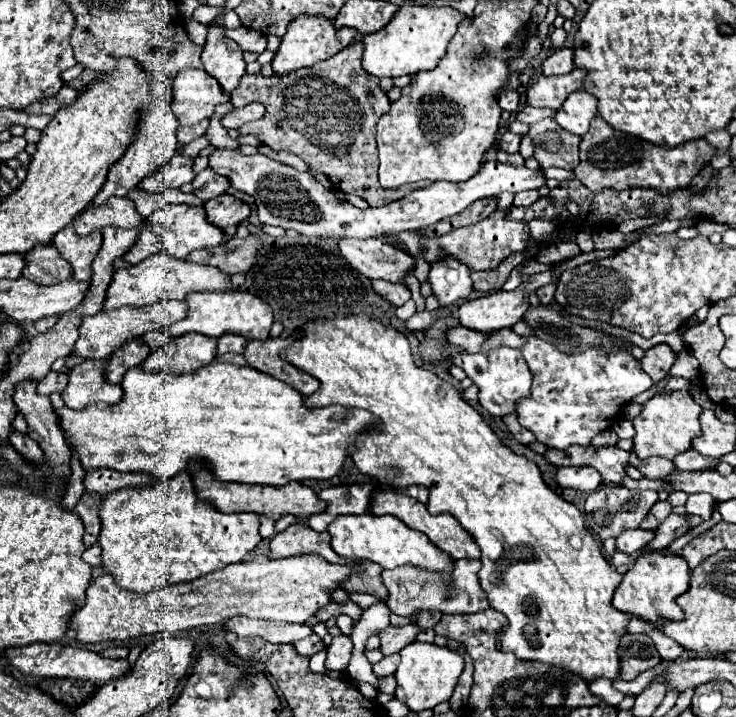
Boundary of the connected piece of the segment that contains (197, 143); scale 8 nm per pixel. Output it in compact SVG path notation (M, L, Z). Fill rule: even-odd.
M201 136L201 138L195 138L193 142L189 142L189 144L185 144L185 146L181 146L179 150L181 150L181 154L183 156L187 156L187 158L195 158L205 146L209 146L209 142L207 142L207 138L205 136Z

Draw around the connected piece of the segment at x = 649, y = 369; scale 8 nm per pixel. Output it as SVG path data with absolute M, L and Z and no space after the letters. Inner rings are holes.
M659 344L659 346L653 346L651 350L647 350L641 364L653 382L661 382L669 374L675 358L677 358L677 354L667 344Z

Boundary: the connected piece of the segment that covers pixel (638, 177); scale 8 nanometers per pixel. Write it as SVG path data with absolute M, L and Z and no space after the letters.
M595 116L589 132L581 138L581 164L573 170L577 180L589 190L605 190L611 188L615 192L627 188L651 188L659 194L669 194L681 186L689 186L691 178L695 178L705 164L715 156L715 148L705 140L691 140L675 148L657 146L635 136L613 130L603 118Z

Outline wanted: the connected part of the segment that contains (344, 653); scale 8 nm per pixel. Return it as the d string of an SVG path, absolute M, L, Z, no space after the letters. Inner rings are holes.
M335 636L331 644L327 646L327 658L325 658L325 668L327 670L339 670L343 672L349 664L353 650L353 642L349 636Z

